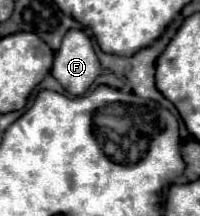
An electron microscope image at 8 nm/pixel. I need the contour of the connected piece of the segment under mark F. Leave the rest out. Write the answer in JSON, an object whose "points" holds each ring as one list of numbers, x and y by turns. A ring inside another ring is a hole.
{"points":[[82,30,66,32,54,56,52,76,72,96,82,96,100,74,100,62,90,38]]}

